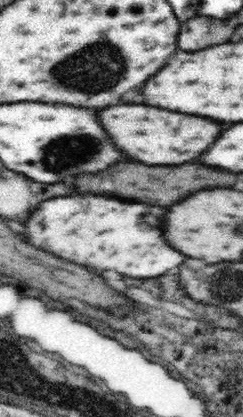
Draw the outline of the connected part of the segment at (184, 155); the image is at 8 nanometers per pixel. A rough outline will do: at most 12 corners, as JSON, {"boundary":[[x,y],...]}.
{"boundary":[[145,104],[97,118],[147,164],[193,162],[217,122]]}

